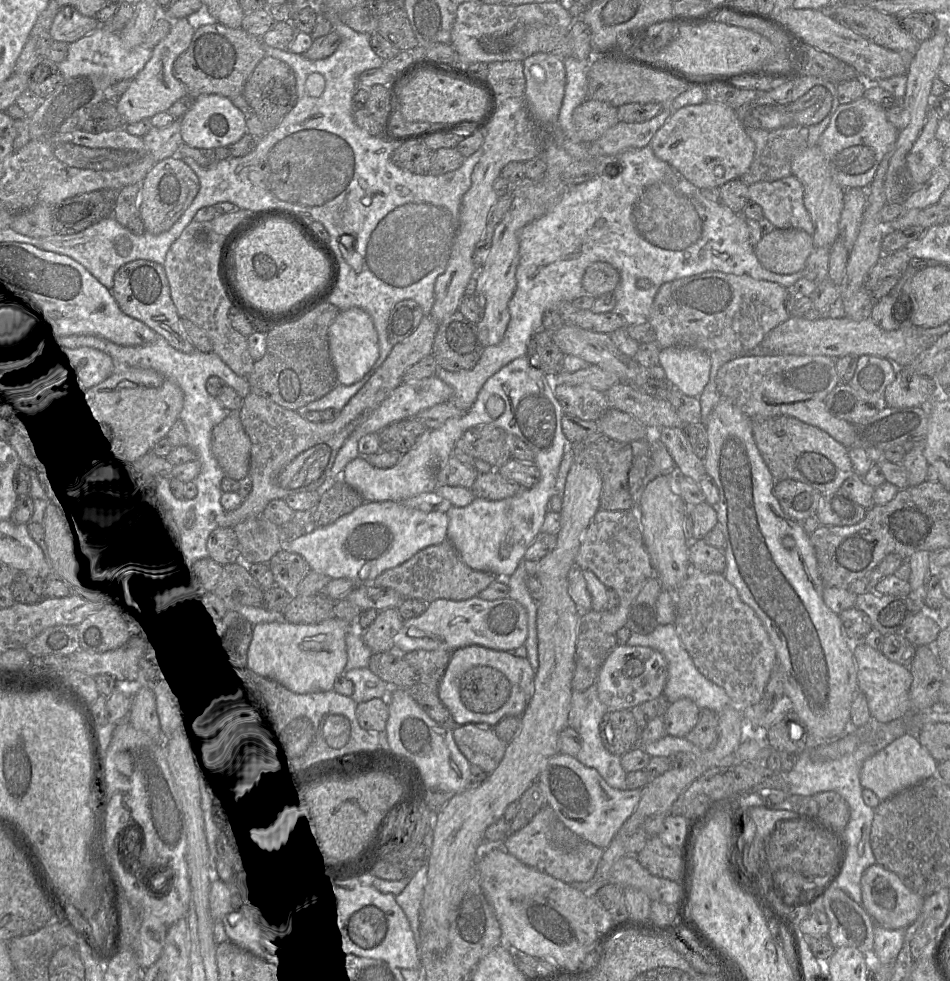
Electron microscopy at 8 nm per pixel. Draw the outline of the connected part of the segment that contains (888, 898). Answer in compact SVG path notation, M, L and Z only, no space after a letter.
M875 863L869 866L861 877L861 905L876 925L887 929L906 929L919 916L924 898L910 890L899 876Z

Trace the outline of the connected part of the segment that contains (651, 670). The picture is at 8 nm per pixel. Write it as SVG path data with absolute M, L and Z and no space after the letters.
M618 644L603 662L596 680L600 701L608 711L633 707L663 694L668 677L665 657L658 651L644 646Z

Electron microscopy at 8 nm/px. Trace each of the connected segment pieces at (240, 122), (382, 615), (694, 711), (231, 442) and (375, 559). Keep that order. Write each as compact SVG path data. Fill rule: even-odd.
M203 94L194 99L191 108L179 119L182 141L196 149L228 147L247 133L243 113L232 101L218 94Z
M387 608L379 611L374 622L363 632L360 632L364 643L373 653L394 651L394 637L403 626L397 608Z
M688 698L670 703L663 716L666 734L685 737L697 724L700 708Z
M227 411L227 416L213 425L209 444L225 476L240 481L248 475L250 442L242 427L239 411Z
M364 501L351 513L340 517L335 522L285 542L283 550L302 556L310 566L310 570L324 574L330 579L351 580L356 588L372 585L371 582L384 571L403 564L426 547L438 545L447 540L448 523L448 516L443 512L424 512L395 501Z

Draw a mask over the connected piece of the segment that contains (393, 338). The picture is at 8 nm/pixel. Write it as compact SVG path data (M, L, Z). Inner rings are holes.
M402 300L391 310L387 334L392 345L403 341L419 326L424 314L421 307L414 300Z

